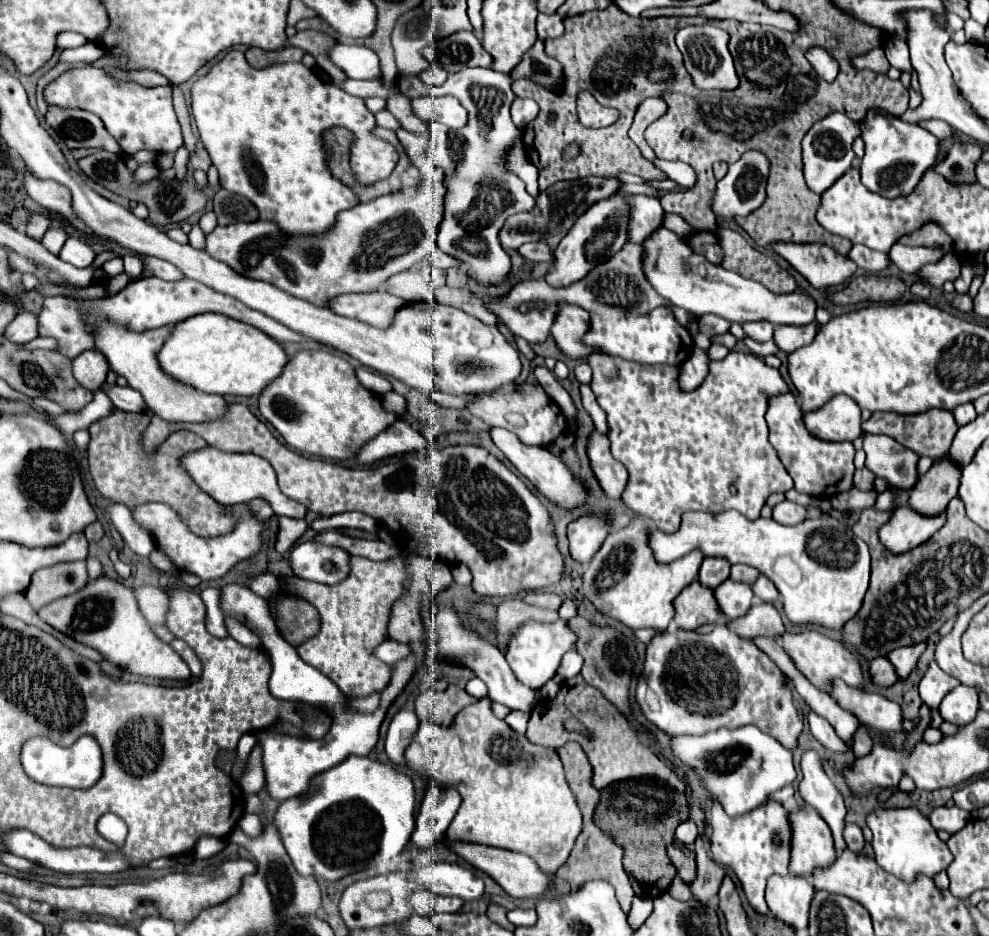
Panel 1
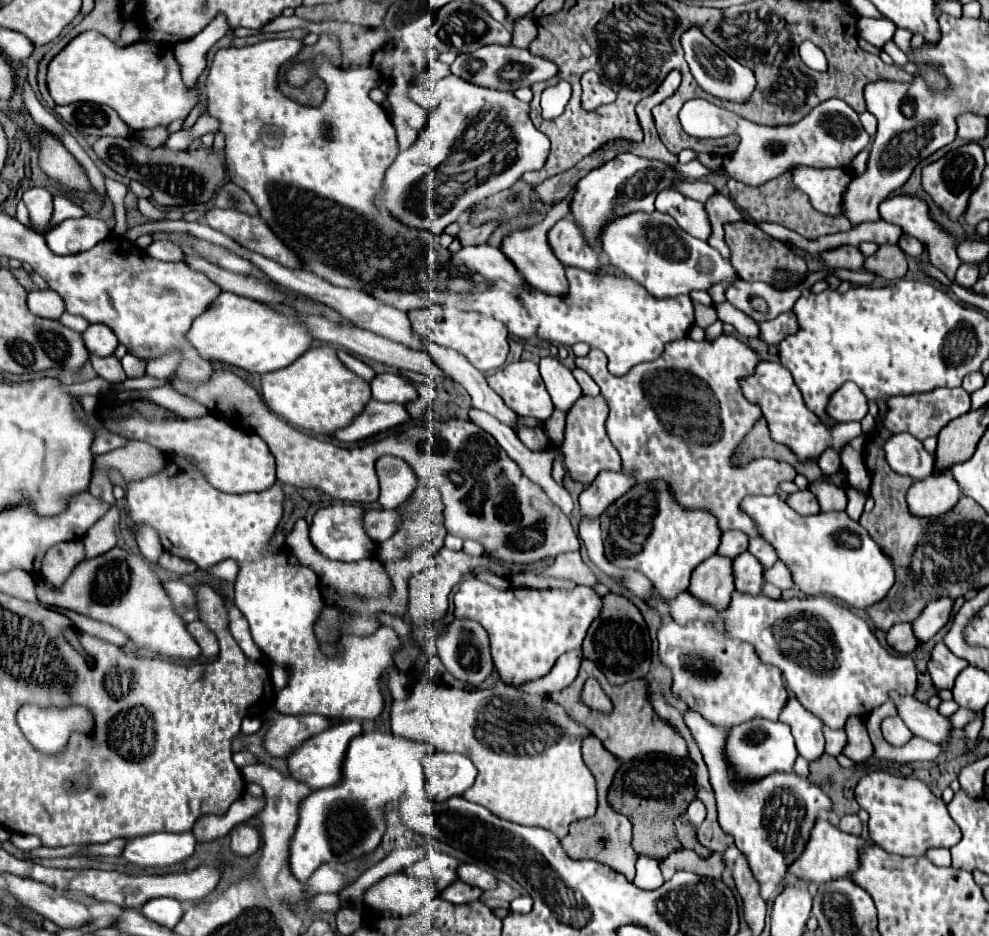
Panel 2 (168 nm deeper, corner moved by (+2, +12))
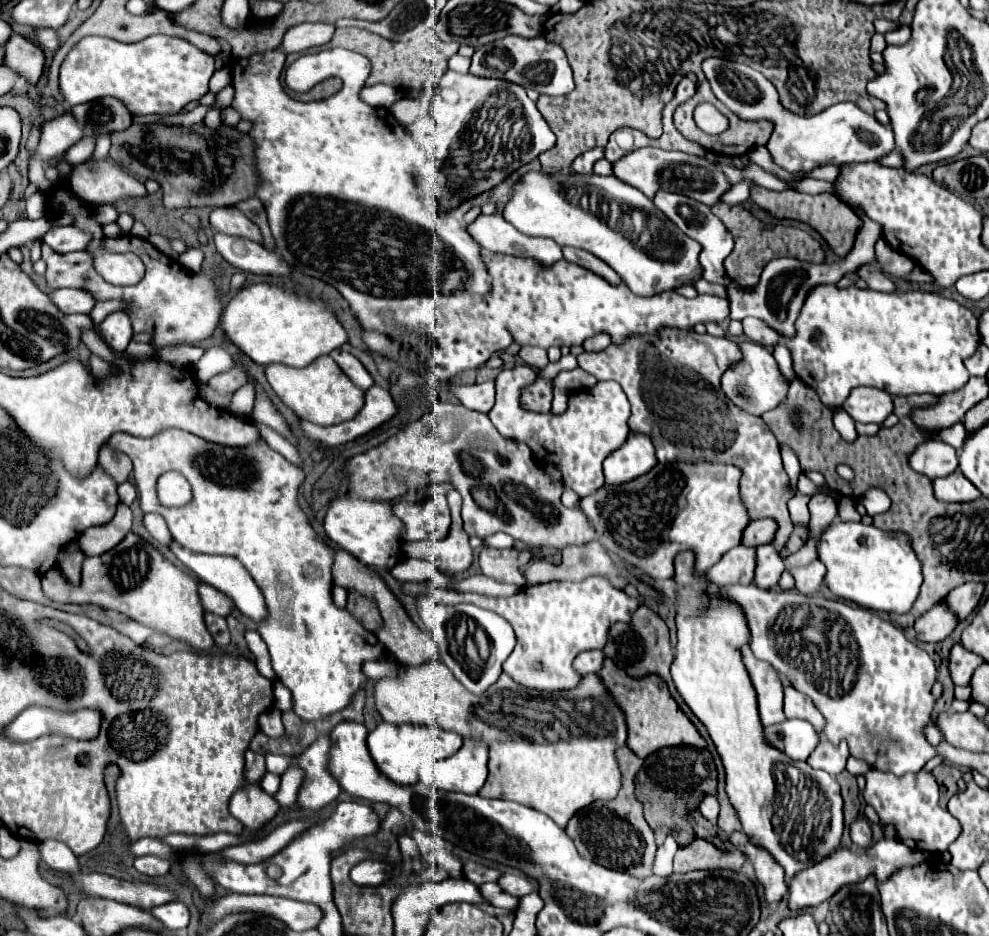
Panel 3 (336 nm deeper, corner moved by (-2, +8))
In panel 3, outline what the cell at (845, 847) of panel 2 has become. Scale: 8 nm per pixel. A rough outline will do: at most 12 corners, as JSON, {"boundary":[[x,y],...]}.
{"boundary":[[896,838],[840,846],[790,882],[790,908],[932,858]]}

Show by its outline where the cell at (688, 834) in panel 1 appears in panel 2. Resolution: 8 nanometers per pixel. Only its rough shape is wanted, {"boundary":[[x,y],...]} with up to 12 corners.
{"boundary":[[700,800],[688,806],[686,816],[694,828],[704,822],[706,808]]}

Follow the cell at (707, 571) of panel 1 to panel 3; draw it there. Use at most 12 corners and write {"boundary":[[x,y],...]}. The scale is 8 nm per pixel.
{"boundary":[[770,518],[750,522],[742,546],[770,544],[776,522]]}

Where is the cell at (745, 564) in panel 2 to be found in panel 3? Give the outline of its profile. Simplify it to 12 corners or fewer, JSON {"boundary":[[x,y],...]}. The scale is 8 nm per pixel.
{"boundary":[[772,544],[756,548],[754,584],[772,590],[784,560]]}

